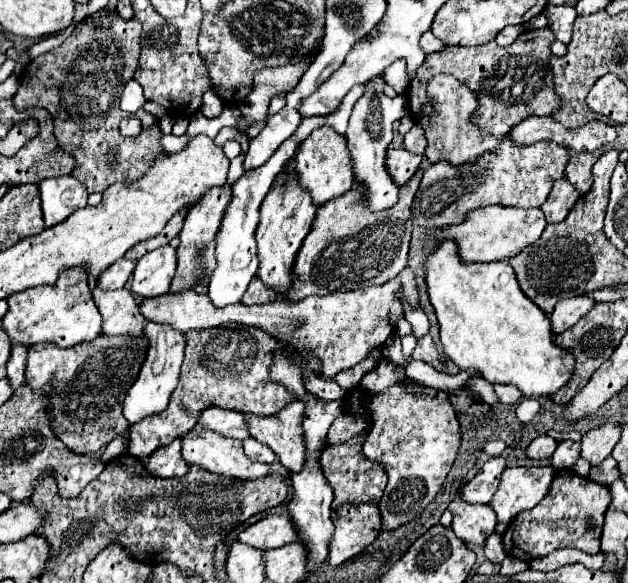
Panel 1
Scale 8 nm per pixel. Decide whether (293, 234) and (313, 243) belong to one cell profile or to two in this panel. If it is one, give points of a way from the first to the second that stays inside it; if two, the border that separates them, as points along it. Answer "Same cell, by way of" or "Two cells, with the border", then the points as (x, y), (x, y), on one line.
Two cells, with the border (282, 297), (285, 293), (289, 292), (293, 281), (294, 260), (297, 258), (298, 250), (302, 247), (304, 238), (306, 238), (311, 230), (318, 206)

